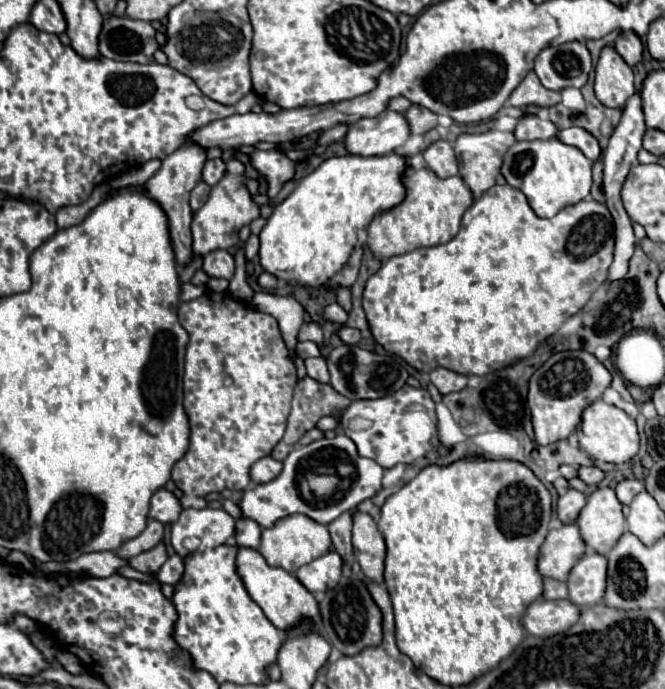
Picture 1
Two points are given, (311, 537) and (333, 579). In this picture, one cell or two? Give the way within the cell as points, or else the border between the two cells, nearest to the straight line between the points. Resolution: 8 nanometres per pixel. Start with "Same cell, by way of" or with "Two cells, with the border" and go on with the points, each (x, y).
Two cells, with the border (294, 574), (299, 567), (315, 561), (315, 559), (326, 555), (333, 549)

